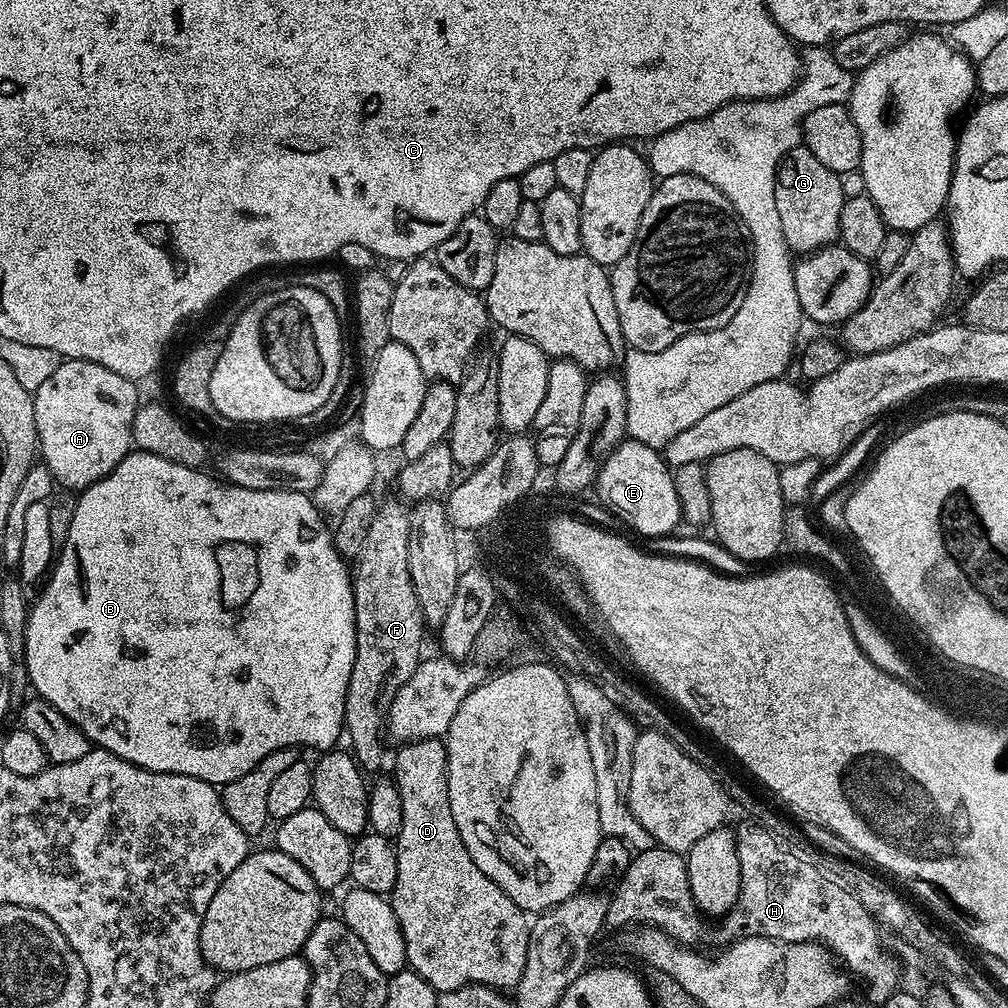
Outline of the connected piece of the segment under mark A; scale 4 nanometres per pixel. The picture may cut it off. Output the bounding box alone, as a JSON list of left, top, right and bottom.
[34,359,138,490]

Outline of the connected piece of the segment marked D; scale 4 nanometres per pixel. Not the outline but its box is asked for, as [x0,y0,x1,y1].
[390,739,529,993]

